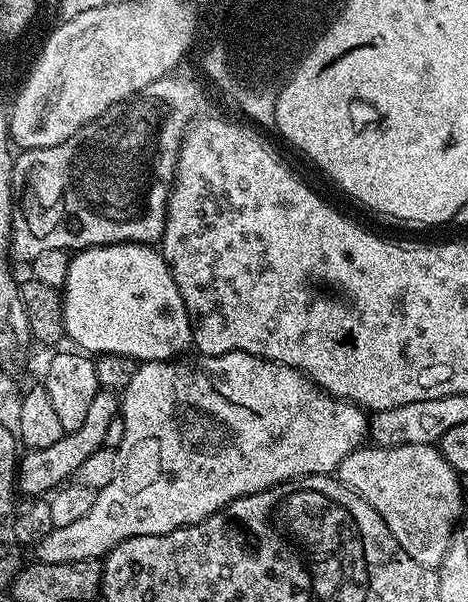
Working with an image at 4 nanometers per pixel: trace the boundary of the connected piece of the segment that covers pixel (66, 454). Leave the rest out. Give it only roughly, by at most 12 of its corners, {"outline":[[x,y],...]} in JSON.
{"outline":[[109,389],[92,397],[84,425],[48,449],[27,450],[17,490],[42,497],[103,447],[119,415]]}

